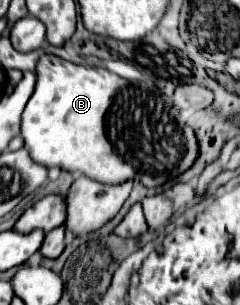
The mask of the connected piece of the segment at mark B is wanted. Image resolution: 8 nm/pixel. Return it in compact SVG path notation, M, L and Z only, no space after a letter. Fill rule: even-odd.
M41 56L37 64L37 86L21 114L21 136L31 160L41 166L57 166L67 172L81 172L101 182L121 182L141 174L141 182L147 188L167 182L171 176L179 176L197 158L197 140L193 130L179 124L179 110L171 104L171 98L163 92L143 84L131 82L105 68L79 66L65 62L57 56Z

